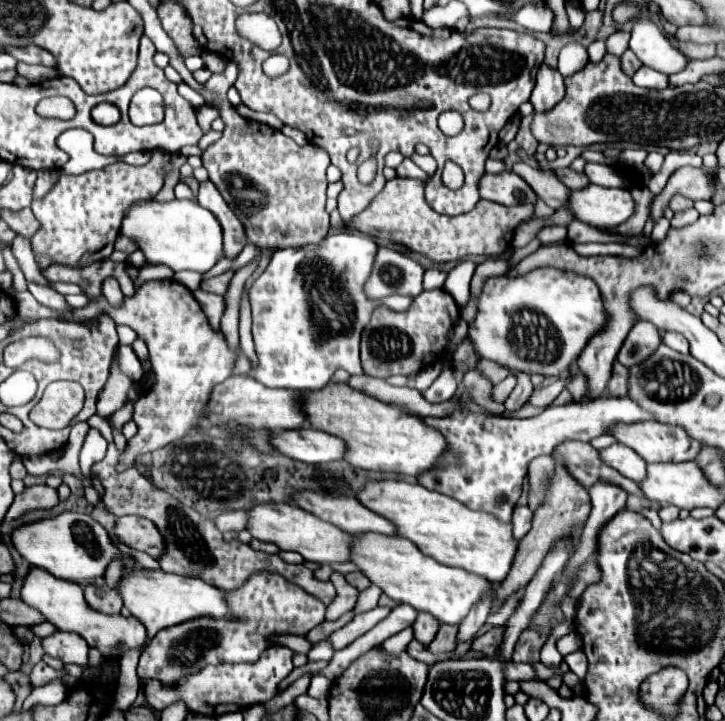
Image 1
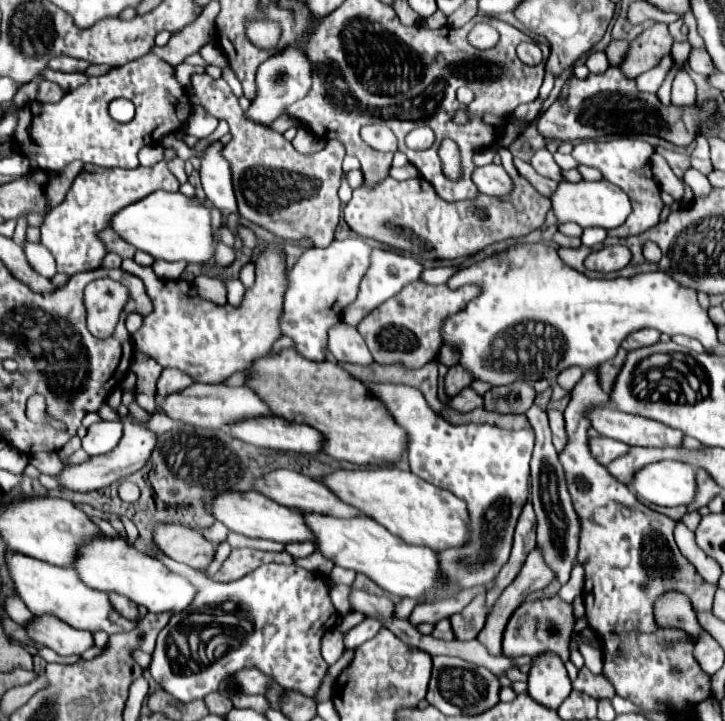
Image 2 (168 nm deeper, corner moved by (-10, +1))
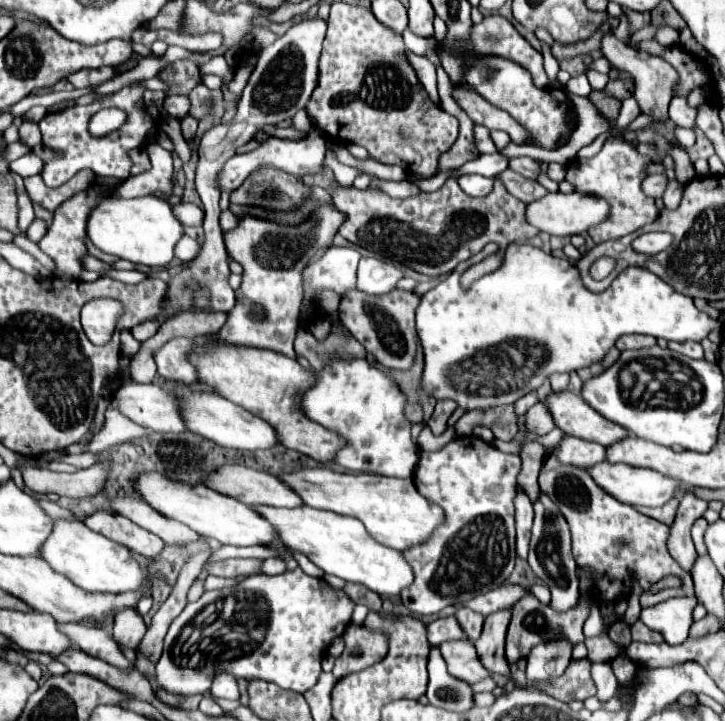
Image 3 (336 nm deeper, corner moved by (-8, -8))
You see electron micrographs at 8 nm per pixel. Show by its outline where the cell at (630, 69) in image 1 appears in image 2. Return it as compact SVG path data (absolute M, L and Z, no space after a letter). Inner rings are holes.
M655 22L649 30L643 30L635 40L631 40L631 48L619 64L623 76L637 78L639 74L655 68L655 64L669 54L671 50L671 36L667 24Z

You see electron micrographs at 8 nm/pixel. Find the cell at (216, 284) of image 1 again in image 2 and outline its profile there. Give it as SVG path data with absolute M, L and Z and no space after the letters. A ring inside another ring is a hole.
M201 274L193 280L195 288L197 288L197 294L203 298L203 300L209 300L217 306L225 306L227 304L227 290L223 286L223 280L217 278L217 276L207 276L207 274Z

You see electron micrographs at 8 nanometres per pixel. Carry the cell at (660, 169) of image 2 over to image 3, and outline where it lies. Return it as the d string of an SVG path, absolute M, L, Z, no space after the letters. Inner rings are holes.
M653 173L653 175L647 175L645 181L643 181L643 189L649 197L653 199L659 199L663 197L665 189L667 189L667 175L665 173Z

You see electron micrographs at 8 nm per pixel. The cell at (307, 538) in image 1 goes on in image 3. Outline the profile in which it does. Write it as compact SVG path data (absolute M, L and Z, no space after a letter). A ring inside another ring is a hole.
M145 473L137 477L135 487L143 495L143 499L161 515L181 521L201 537L217 539L223 545L269 545L279 539L277 529L273 529L273 525L255 509L249 509L249 505L221 495L205 485L181 485L179 481L169 481L167 477L161 477L157 473Z

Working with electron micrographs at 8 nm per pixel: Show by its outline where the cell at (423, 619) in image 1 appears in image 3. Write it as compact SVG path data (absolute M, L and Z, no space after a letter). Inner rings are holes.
M455 639L455 641L443 641L439 645L443 659L447 661L449 673L461 681L477 683L481 679L491 677L491 673L481 665L475 645L469 639Z

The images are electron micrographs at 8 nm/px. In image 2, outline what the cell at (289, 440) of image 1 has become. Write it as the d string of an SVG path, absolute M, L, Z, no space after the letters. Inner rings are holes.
M275 414L259 416L255 420L239 420L239 424L229 424L229 432L247 444L271 450L315 454L321 452L323 446L323 436L315 428L287 422Z

